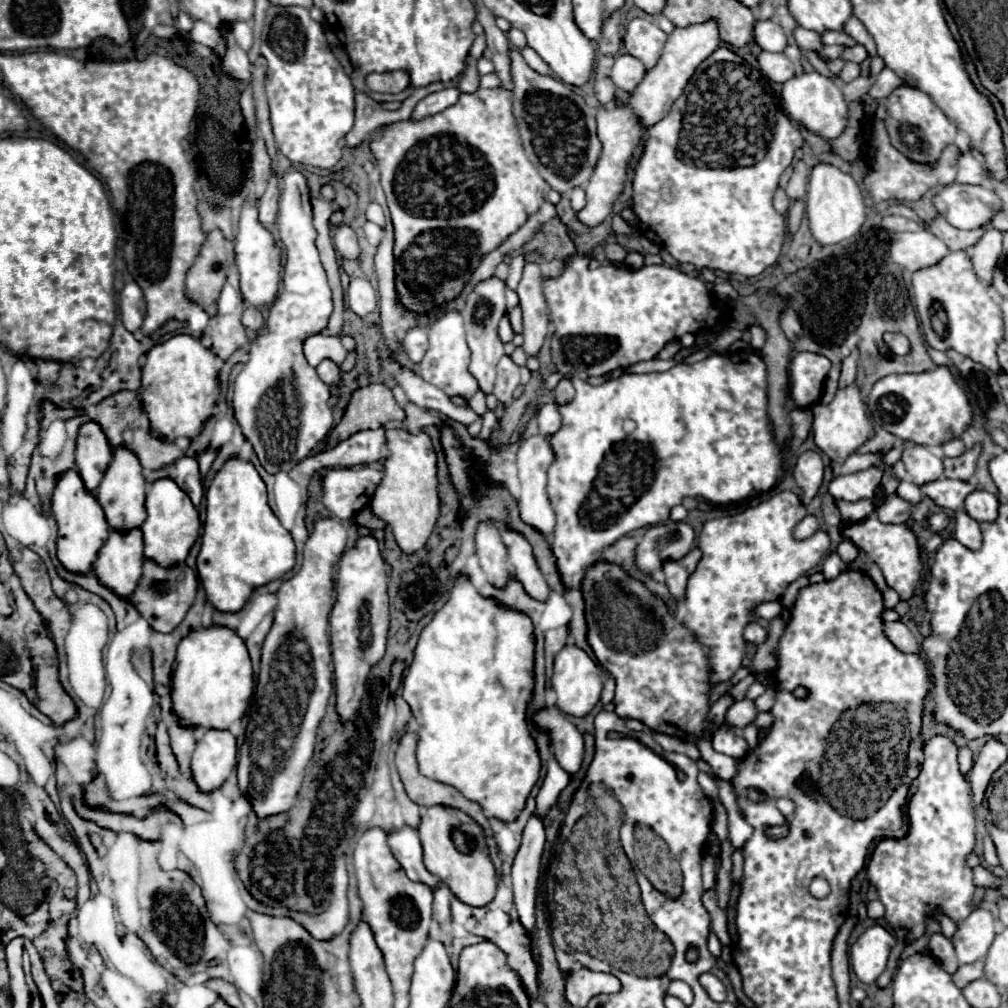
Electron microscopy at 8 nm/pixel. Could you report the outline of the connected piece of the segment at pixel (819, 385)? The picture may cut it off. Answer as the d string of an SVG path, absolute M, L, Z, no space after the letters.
M798 353L790 363L790 397L796 407L812 407L820 401L830 359L818 353Z

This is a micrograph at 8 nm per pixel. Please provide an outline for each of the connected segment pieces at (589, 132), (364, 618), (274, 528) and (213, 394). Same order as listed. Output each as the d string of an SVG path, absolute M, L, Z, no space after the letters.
M510 49L508 55L514 81L512 113L528 159L558 193L586 183L602 155L602 143L596 135L596 107L590 107L588 123L588 105L570 85L530 69L518 49Z
M360 537L354 547L344 551L338 563L336 595L338 597L330 613L330 639L336 675L338 713L342 721L348 721L360 707L370 667L384 657L386 637L390 629L388 573L376 537Z
M240 457L226 459L206 491L206 521L198 555L198 577L206 589L208 601L220 611L242 609L252 589L290 571L294 557L294 539L270 509L266 483L256 467Z
M174 335L164 343L154 345L146 353L142 371L142 405L150 419L150 427L168 441L180 435L196 437L204 421L212 415L212 407L220 395L216 355L192 335Z

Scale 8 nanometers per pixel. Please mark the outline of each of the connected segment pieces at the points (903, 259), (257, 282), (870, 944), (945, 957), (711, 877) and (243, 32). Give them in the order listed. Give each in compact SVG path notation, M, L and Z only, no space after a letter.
M928 229L916 233L894 233L890 243L890 259L912 273L938 263L948 253L950 249L946 243Z
M254 197L246 199L240 215L240 231L236 235L236 265L240 271L240 289L248 305L268 305L276 299L280 269L282 269L282 251L274 241L270 229L258 219L258 201Z
M880 923L868 927L850 947L850 965L856 977L862 983L874 983L886 969L886 961L894 945L896 937L888 927Z
M932 933L930 935L930 951L938 959L938 963L944 967L944 971L954 973L958 969L958 959L954 955L952 941L944 933Z
M706 855L704 863L702 863L702 879L704 879L706 889L712 889L716 883L716 863L710 855Z
M236 23L232 29L234 29L234 39L236 39L238 47L248 51L252 47L252 27L250 27L250 23Z

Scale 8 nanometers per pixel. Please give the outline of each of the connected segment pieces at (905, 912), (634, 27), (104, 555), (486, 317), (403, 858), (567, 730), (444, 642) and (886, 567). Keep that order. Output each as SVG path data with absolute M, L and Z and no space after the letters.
M932 737L924 745L924 763L922 771L916 779L916 793L908 803L908 831L902 839L882 839L866 867L868 879L876 885L880 901L886 907L886 921L892 927L906 925L908 927L908 943L924 933L924 917L934 911L942 911L952 919L960 921L972 911L972 869L966 865L966 855L974 849L974 809L972 809L972 793L966 777L958 769L958 747L948 737Z
M632 19L624 35L626 51L640 59L650 71L656 65L668 35L650 19Z
M138 527L128 531L112 529L110 537L98 551L94 573L102 585L128 599L142 575L142 561L142 531Z
M488 277L480 283L474 285L470 295L466 297L466 303L462 307L462 317L464 317L464 327L466 327L466 337L468 337L468 347L472 351L472 361L470 361L470 373L478 379L478 385L484 393L490 393L494 387L496 379L496 365L500 357L504 355L504 345L498 337L498 321L502 313L506 311L506 299L504 299L504 281L498 277Z
M404 825L404 827L400 827L400 829L388 831L388 845L390 845L394 857L396 857L398 863L404 867L406 875L408 875L412 881L420 881L420 883L426 883L426 885L430 885L430 887L436 887L438 879L424 867L424 847L422 847L422 841L420 841L418 827L412 829L412 827Z
M542 709L534 715L538 727L550 733L552 751L566 773L576 773L584 761L584 737L558 709Z
M460 573L454 581L454 587L450 591L450 599L446 601L446 605L436 611L434 619L424 627L420 639L418 639L418 645L416 645L416 653L414 653L414 661L408 669L408 675L404 679L404 699L406 703L410 705L420 729L418 729L418 749L416 749L416 759L418 759L418 765L420 765L420 773L430 777L430 779L436 779L440 783L446 783L446 785L452 785L456 787L466 799L472 799L474 803L480 803L480 807L484 807L484 815L488 819L496 817L500 821L512 821L512 819L518 819L520 817L520 811L524 809L524 803L532 791L532 787L536 785L536 781L540 779L540 769L542 769L542 761L540 761L540 753L538 753L538 745L534 741L534 737L530 735L530 727L528 727L528 721L526 721L526 711L528 711L528 705L532 701L532 695L534 695L534 641L536 641L536 635L534 635L534 625L530 621L530 617L522 611L516 611L508 605L502 605L498 599L494 597L482 597L468 575Z
M868 515L866 519L862 519L860 523L852 523L844 529L844 535L856 545L860 547L882 571L888 587L892 587L900 599L910 599L914 585L920 579L920 551L918 551L918 541L914 531L910 529L908 523L902 525L884 525L878 521L876 515Z

